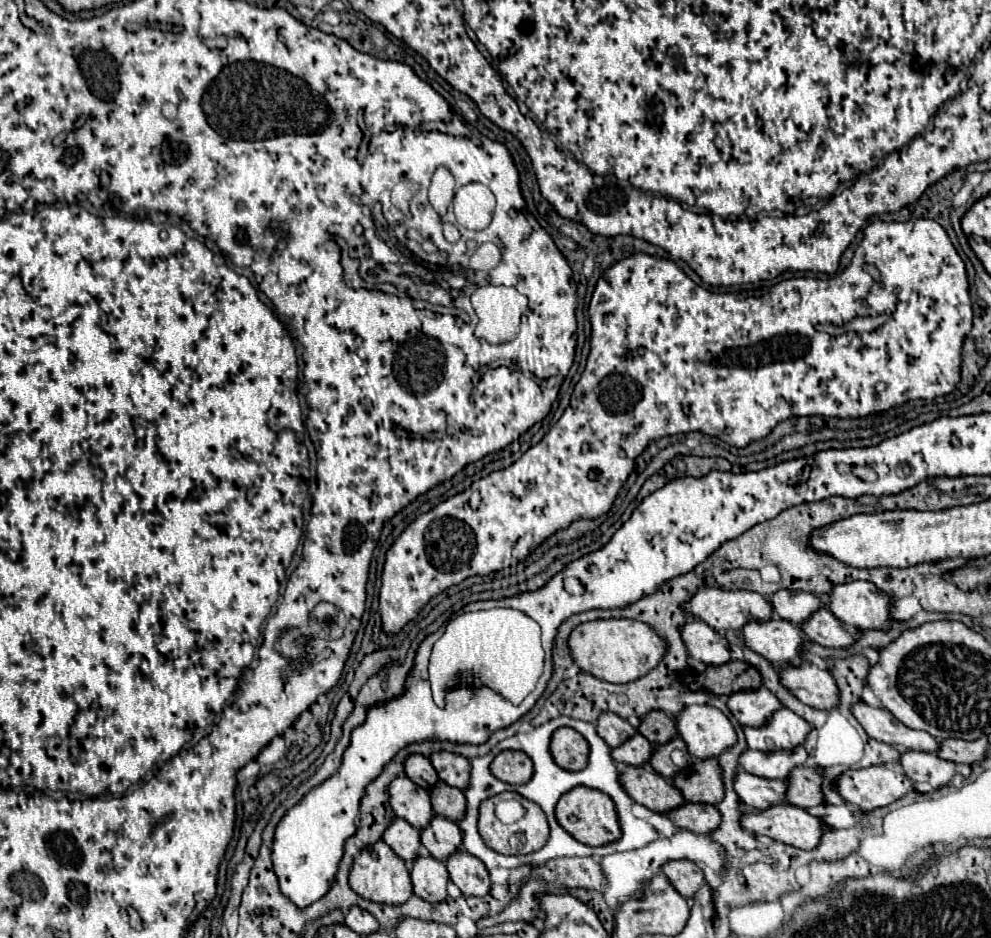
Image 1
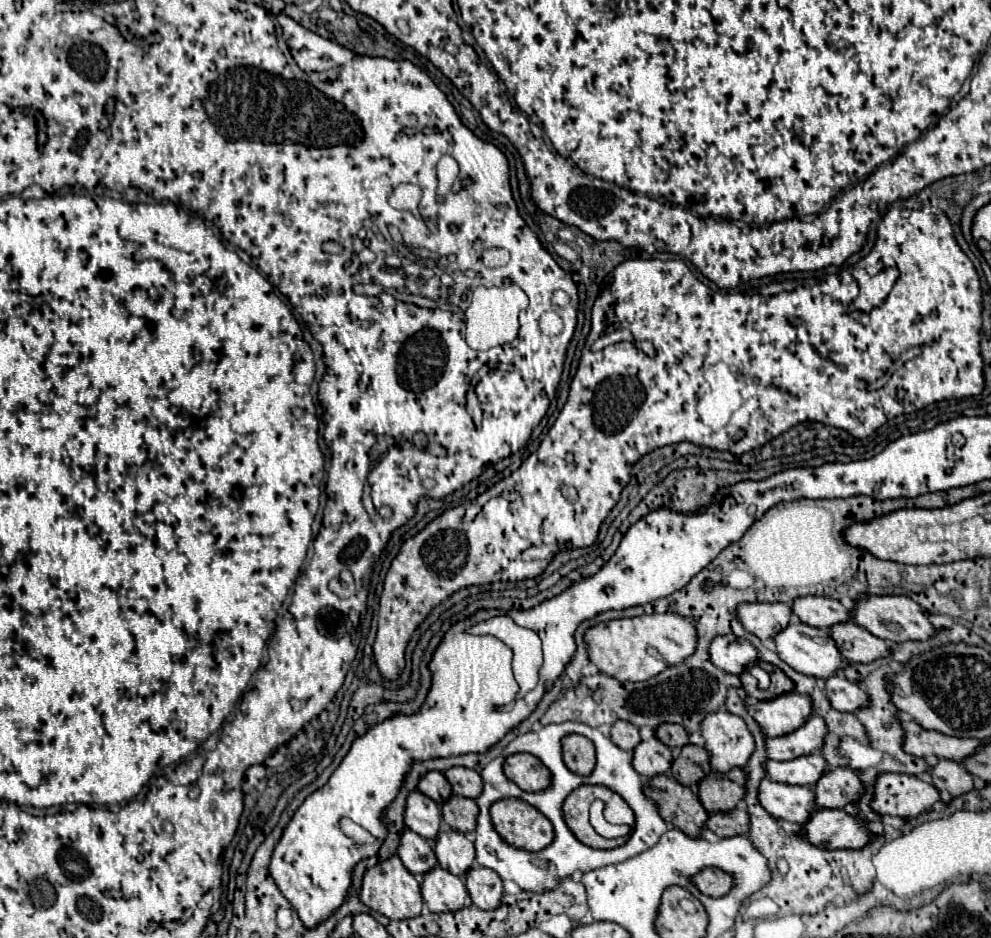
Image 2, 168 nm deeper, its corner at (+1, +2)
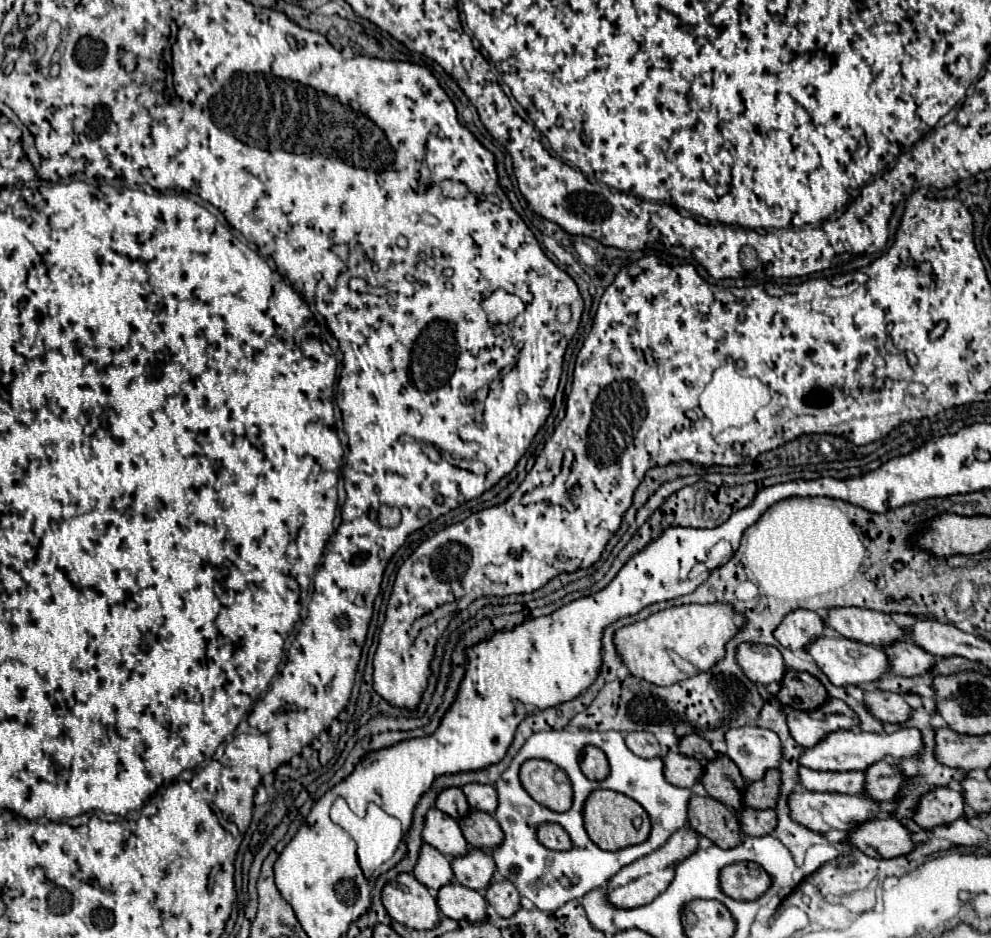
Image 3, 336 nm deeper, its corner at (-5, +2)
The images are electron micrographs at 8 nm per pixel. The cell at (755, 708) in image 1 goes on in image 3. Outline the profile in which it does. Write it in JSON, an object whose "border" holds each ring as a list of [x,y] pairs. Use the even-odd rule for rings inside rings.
{"border":[[[828,699],[822,707],[814,711],[800,711],[792,707],[782,707],[786,713],[786,723],[794,741],[802,747],[816,745],[822,737],[838,729],[856,729],[856,713],[838,699]]]}

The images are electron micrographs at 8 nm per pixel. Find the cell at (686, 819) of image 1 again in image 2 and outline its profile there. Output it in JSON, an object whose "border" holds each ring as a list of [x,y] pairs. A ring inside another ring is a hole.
{"border":[[[740,803],[732,811],[722,811],[722,813],[712,813],[706,827],[714,831],[718,837],[734,837],[742,835],[750,829],[750,817],[746,811],[746,805]]]}

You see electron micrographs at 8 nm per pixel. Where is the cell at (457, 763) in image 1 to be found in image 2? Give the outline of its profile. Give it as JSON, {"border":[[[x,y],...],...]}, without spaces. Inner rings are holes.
{"border":[[[452,767],[444,775],[450,781],[454,795],[462,795],[462,797],[468,797],[468,799],[476,799],[482,793],[482,785],[484,785],[482,783],[482,777],[476,771],[472,771],[472,769]]]}

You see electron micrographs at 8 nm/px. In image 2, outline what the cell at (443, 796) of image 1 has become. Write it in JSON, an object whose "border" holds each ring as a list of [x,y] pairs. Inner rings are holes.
{"border":[[[452,795],[448,803],[442,807],[444,823],[460,833],[468,833],[476,829],[476,817],[478,817],[478,805],[474,799],[464,799],[460,795]]]}

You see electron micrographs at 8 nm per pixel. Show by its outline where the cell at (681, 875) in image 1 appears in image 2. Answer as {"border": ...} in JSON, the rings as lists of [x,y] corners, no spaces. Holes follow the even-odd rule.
{"border":[[[708,867],[708,869],[702,869],[698,875],[692,877],[692,883],[696,883],[696,887],[704,893],[704,895],[710,895],[710,897],[724,897],[730,893],[732,885],[734,885],[734,879],[732,875],[724,873],[722,869],[716,869],[716,867]]]}

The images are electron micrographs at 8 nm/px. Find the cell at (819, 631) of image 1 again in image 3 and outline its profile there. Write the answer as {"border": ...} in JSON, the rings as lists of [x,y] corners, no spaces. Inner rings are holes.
{"border":[[[902,639],[902,643],[894,643],[894,647],[882,649],[886,651],[886,655],[890,655],[890,671],[896,675],[904,677],[922,675],[934,665],[932,655],[908,639]]]}

